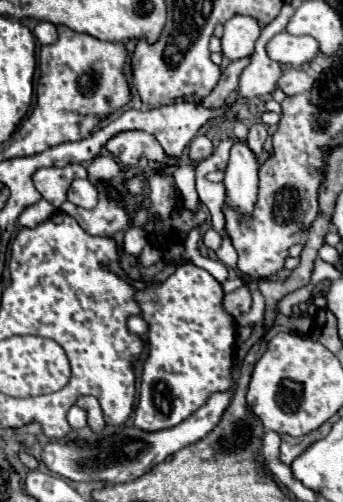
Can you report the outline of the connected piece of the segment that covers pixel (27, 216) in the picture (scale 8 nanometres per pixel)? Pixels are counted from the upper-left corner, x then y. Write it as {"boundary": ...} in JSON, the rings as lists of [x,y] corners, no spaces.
{"boundary":[[[42,198],[40,202],[36,202],[36,204],[28,206],[28,208],[20,214],[18,224],[20,224],[20,226],[24,226],[24,228],[34,228],[34,226],[38,226],[40,222],[48,220],[54,212],[56,212],[56,208],[54,208],[48,200],[44,200],[44,198]]]}

